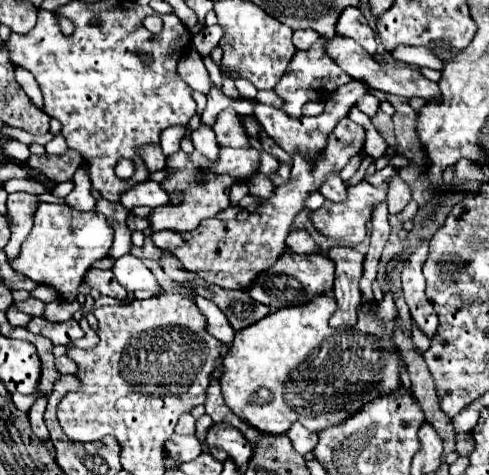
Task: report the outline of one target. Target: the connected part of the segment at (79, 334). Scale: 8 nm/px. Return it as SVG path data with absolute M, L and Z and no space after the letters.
M31 318L31 322L27 324L27 328L33 334L41 334L47 336L55 346L57 344L69 344L71 340L83 338L83 330L79 326L77 320L67 320L67 322L49 322L45 318Z

